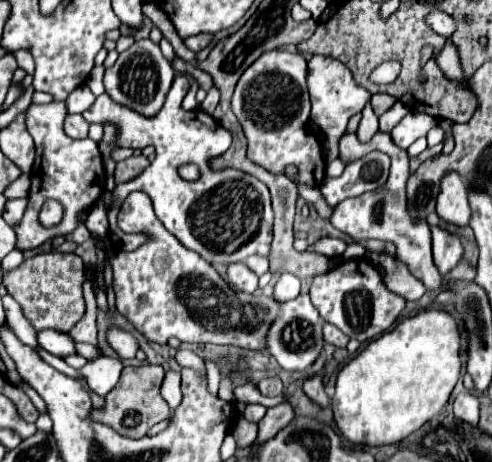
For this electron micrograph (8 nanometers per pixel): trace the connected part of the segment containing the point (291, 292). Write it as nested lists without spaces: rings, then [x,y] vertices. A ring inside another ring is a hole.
[[[284,273],[279,278],[279,282],[275,284],[275,294],[273,296],[279,302],[287,302],[287,300],[293,300],[299,294],[299,288],[301,288],[300,279],[291,273]]]

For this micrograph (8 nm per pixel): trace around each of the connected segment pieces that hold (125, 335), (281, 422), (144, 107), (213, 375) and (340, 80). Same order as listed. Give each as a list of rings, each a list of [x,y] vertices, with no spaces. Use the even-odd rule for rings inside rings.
[[[115,326],[107,330],[107,344],[119,354],[121,360],[133,360],[139,350],[137,338],[121,328],[115,328]]]
[[[279,404],[279,406],[267,408],[265,418],[259,422],[259,438],[257,438],[257,444],[259,442],[263,444],[265,440],[273,438],[293,418],[295,418],[295,412],[293,412],[293,406],[289,406],[289,404]]]
[[[147,38],[147,40],[137,40],[129,50],[119,54],[117,62],[111,68],[105,70],[105,90],[113,102],[119,102],[121,106],[127,106],[143,116],[155,116],[155,112],[161,110],[165,102],[173,78],[175,70],[171,62],[161,54],[159,44]]]
[[[205,362],[205,368],[207,368],[207,376],[209,376],[209,390],[211,390],[213,394],[217,394],[217,388],[219,388],[219,380],[221,380],[219,368],[215,366],[215,362]]]
[[[313,56],[309,60],[309,76],[307,76],[307,86],[309,86],[309,94],[311,94],[311,120],[321,128],[321,132],[325,134],[325,152],[327,152],[327,162],[335,160],[339,154],[339,138],[345,134],[347,130],[347,122],[353,114],[361,112],[363,106],[367,104],[367,100],[371,98],[371,94],[359,86],[353,80],[351,70],[347,70],[347,66],[343,66],[341,62],[337,62],[335,58],[329,56]]]

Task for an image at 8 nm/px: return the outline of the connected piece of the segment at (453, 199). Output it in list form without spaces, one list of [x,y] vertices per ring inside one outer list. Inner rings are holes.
[[[447,174],[441,182],[441,192],[437,196],[437,214],[449,224],[467,226],[471,218],[471,208],[467,200],[467,186],[459,174]]]

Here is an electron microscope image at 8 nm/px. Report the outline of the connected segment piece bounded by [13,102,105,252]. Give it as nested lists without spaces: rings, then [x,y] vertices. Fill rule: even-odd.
[[[49,102],[43,106],[27,108],[27,130],[35,140],[37,156],[31,170],[31,190],[29,190],[27,210],[21,222],[13,226],[17,234],[15,250],[21,250],[21,252],[35,250],[55,236],[71,234],[81,224],[81,214],[89,212],[105,190],[105,166],[103,166],[103,156],[99,152],[99,146],[89,137],[82,140],[69,138],[63,132],[65,116],[67,116],[65,102]],[[47,198],[59,200],[65,208],[65,216],[61,224],[53,228],[45,228],[37,222],[37,212],[41,210]]]

